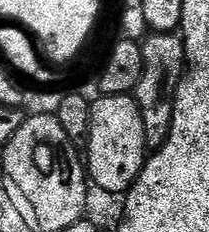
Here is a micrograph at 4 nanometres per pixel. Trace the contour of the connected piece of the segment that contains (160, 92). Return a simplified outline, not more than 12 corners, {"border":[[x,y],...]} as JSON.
{"border":[[182,36],[142,42],[143,70],[133,94],[148,150],[173,123],[185,72]]}

